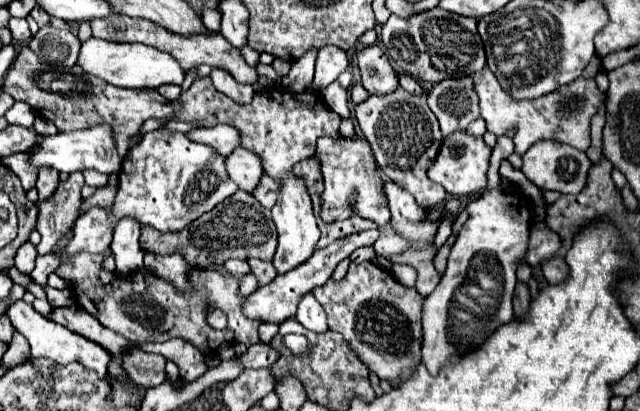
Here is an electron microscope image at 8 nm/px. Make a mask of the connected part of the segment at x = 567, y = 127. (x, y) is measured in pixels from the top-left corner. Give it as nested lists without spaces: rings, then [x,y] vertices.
[[[483,69],[473,75],[475,81],[475,93],[479,97],[481,117],[487,121],[487,131],[499,135],[505,135],[509,129],[515,129],[513,141],[515,141],[515,153],[525,153],[533,143],[541,139],[553,139],[571,147],[577,147],[581,151],[587,151],[591,145],[591,119],[597,115],[599,107],[605,105],[605,93],[599,91],[595,79],[579,77],[571,85],[563,85],[563,89],[555,93],[547,93],[537,99],[523,99],[515,101],[511,99],[511,93],[503,91],[497,77],[491,73],[491,69]]]

